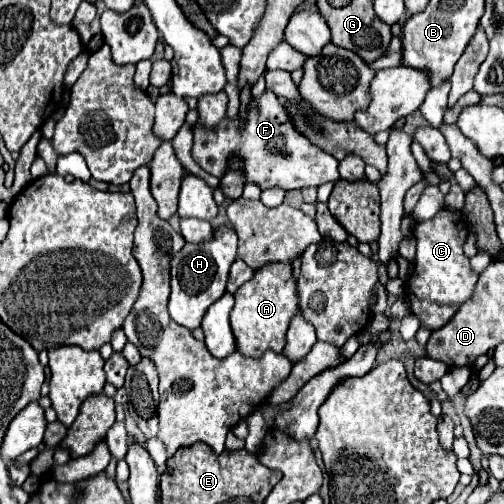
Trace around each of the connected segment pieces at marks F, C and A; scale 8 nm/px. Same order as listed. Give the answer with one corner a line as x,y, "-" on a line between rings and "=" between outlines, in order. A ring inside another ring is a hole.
264,92
258,100
254,100
246,110
246,120
238,114
234,120
224,116
224,120
216,128
204,128
204,124
194,124
194,144
192,158
196,164
208,174
222,178
228,172
232,158
242,158
242,174
246,182
258,184
262,190
266,188
306,188
320,186
330,180
338,180
338,160
328,156
328,152
316,148
306,136
300,136
292,122
288,120
288,112
284,112
284,104
278,100
274,92
=
446,208
440,210
432,220
418,222
414,226
414,236
418,240
418,246
412,274
406,284
406,296
410,302
410,310
420,320
420,326
434,332
446,326
460,308
460,304
464,304
472,296
478,274
472,272
470,262
462,252
468,228
456,212
=
290,262
264,264
254,272
252,280
248,280
236,290
234,298
236,298
236,306
230,314
230,324
232,324
238,352
244,356
262,356
266,350
282,352
290,318
298,312
298,300
300,300

